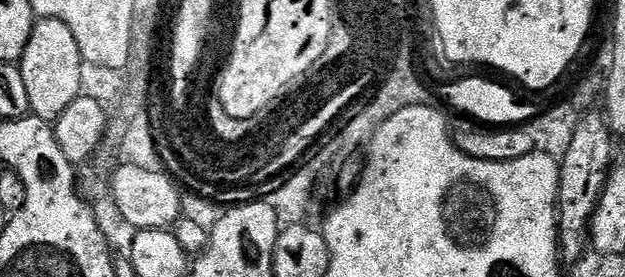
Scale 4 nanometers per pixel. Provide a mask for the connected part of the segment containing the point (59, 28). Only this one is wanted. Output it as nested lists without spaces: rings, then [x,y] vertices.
[[[46,17],[37,20],[32,28],[30,43],[18,62],[22,71],[22,79],[26,82],[26,91],[30,95],[31,116],[54,123],[74,103],[74,99],[82,96],[80,89],[84,85],[86,64],[82,51],[74,33],[58,18]]]

